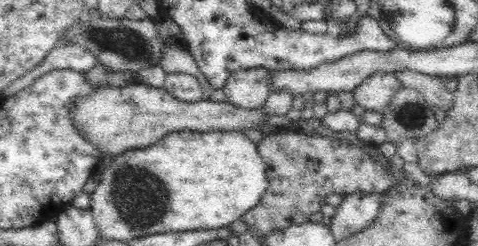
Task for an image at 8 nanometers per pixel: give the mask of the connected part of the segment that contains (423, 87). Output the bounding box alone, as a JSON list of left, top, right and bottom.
[395,69,453,113]

